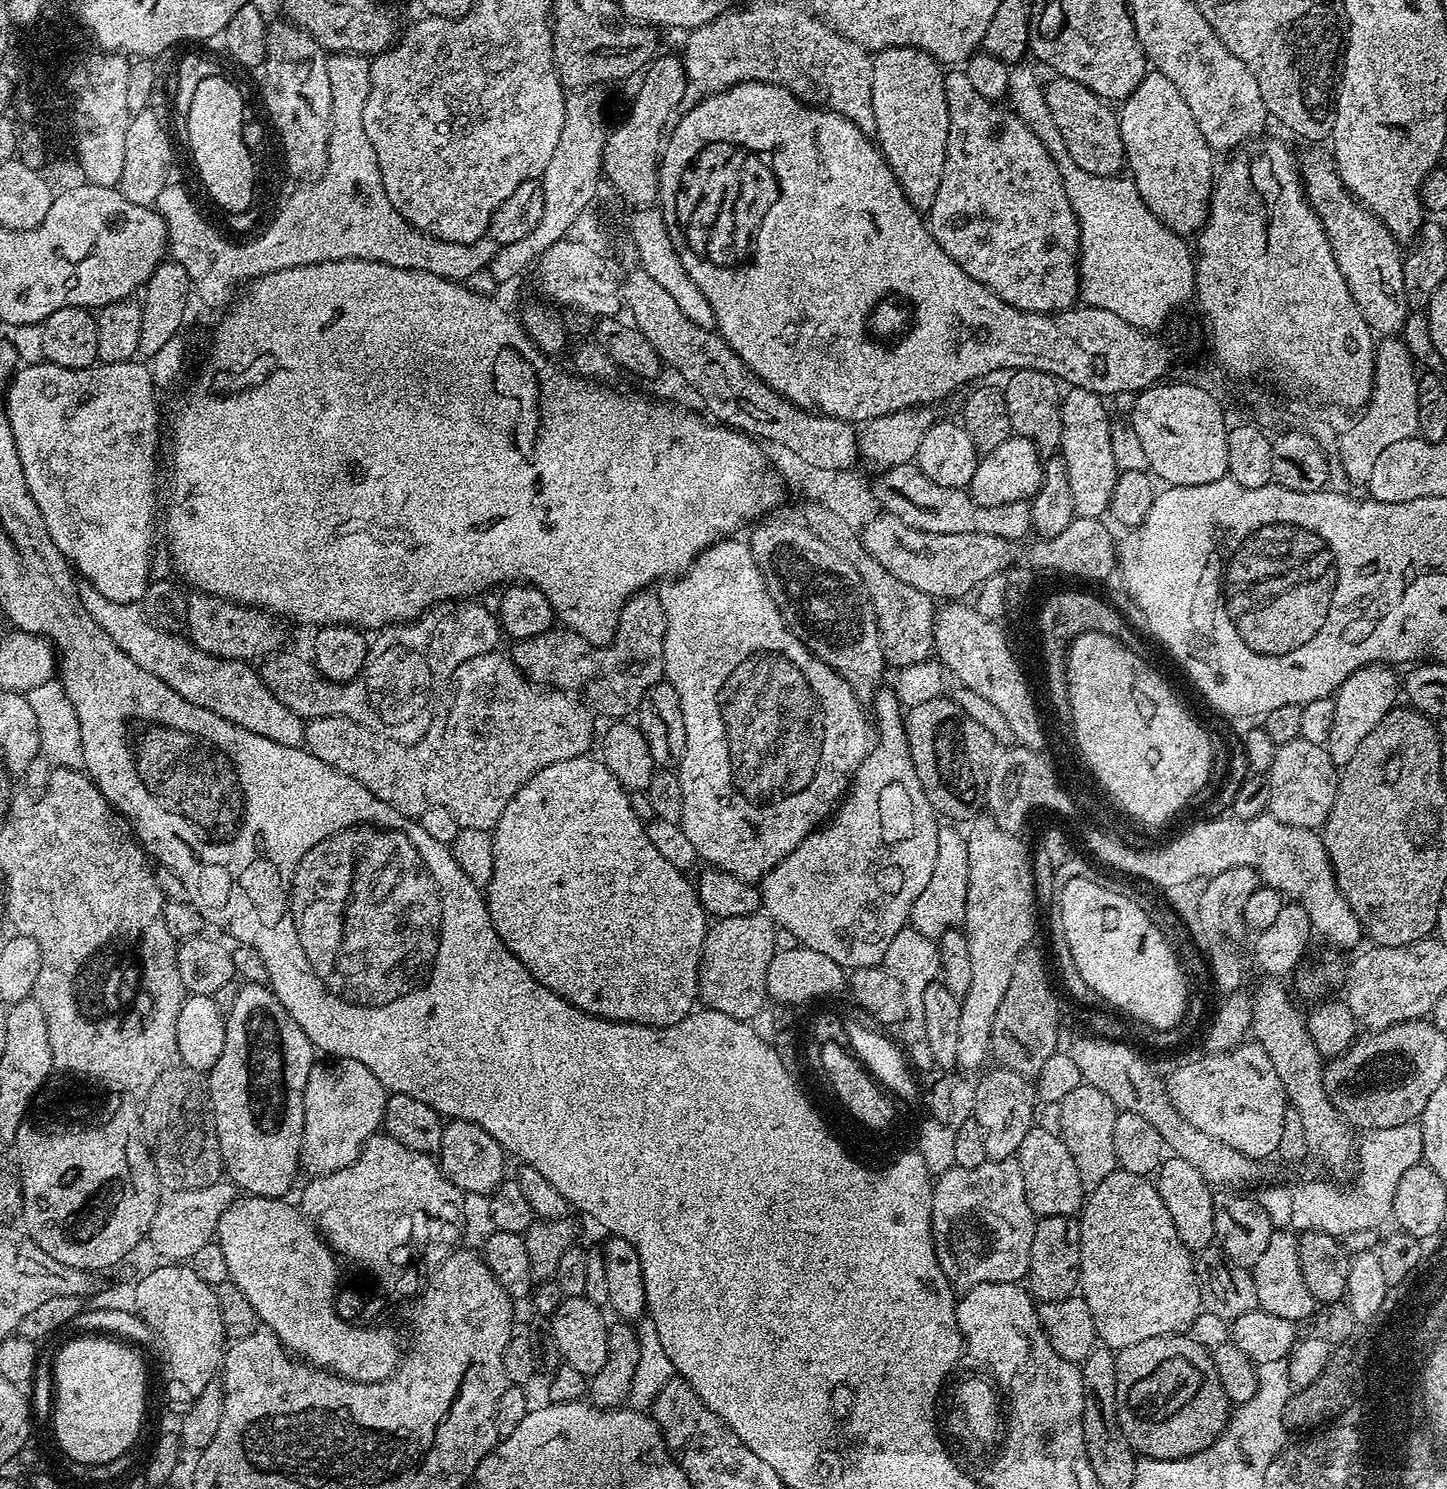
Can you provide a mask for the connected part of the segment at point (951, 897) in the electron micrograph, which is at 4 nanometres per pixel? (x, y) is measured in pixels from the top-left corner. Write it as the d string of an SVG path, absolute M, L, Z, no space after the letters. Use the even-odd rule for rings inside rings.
M941 826L938 830L938 859L934 862L934 874L926 890L914 898L914 906L908 915L908 924L918 934L939 938L947 931L955 929L964 919L966 910L966 886L970 878L966 839L956 826Z

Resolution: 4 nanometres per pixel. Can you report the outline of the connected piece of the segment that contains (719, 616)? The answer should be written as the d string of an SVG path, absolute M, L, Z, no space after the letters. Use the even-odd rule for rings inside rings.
M725 538L711 544L701 556L696 557L687 572L661 583L658 595L662 610L666 610L666 638L664 639L664 675L667 683L678 690L682 702L682 722L686 722L686 750L678 765L682 782L682 818L679 825L694 846L697 857L705 865L721 868L742 880L756 882L774 870L802 838L816 831L833 815L838 801L849 791L858 766L866 758L870 747L870 722L862 709L862 701L855 690L839 674L817 656L788 629L774 598L766 590L766 582L754 562L754 554L743 539Z

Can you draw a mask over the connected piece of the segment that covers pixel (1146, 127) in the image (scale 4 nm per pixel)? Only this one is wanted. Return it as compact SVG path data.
M1149 71L1144 81L1119 105L1120 133L1124 143L1126 168L1130 178L1136 183L1138 194L1142 194L1142 202L1150 206L1150 210L1167 228L1177 236L1185 238L1199 233L1208 218L1208 205L1212 199L1214 153L1211 146L1202 138L1202 130L1198 130L1198 122L1194 122L1194 114L1190 114L1190 106L1186 106L1186 98L1178 94L1174 82L1161 72Z

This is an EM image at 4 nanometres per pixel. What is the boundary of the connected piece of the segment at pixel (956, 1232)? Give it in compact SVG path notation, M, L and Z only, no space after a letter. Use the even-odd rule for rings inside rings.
M1014 1158L1011 1160L990 1160L984 1161L982 1166L973 1168L953 1167L948 1172L939 1173L932 1190L932 1237L934 1238L934 1250L938 1254L938 1266L946 1274L946 1278L957 1289L967 1290L985 1284L986 1282L1010 1282L1015 1284L1023 1281L1028 1274L1030 1266L1030 1242L1034 1242L1034 1230L1036 1229L1037 1217L1033 1216L1030 1206L1026 1202L1026 1186L1022 1182L1022 1170L1020 1164Z

